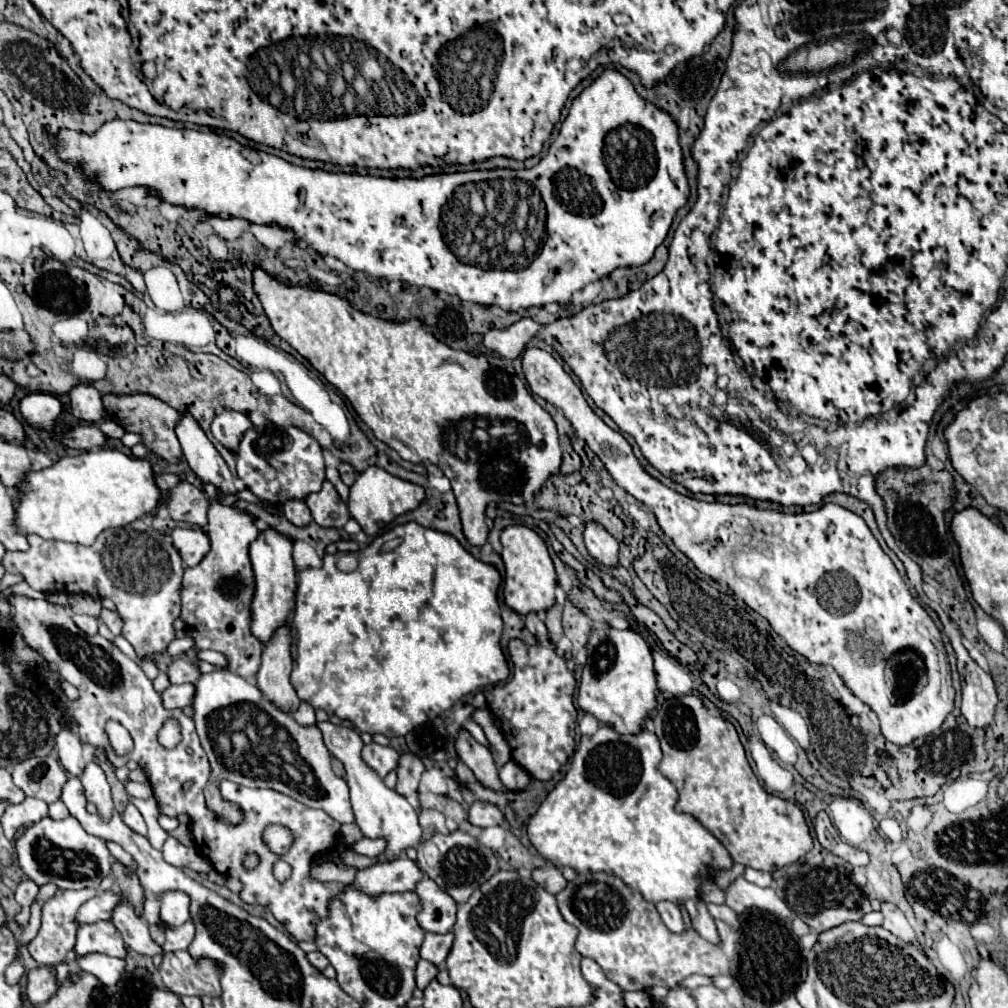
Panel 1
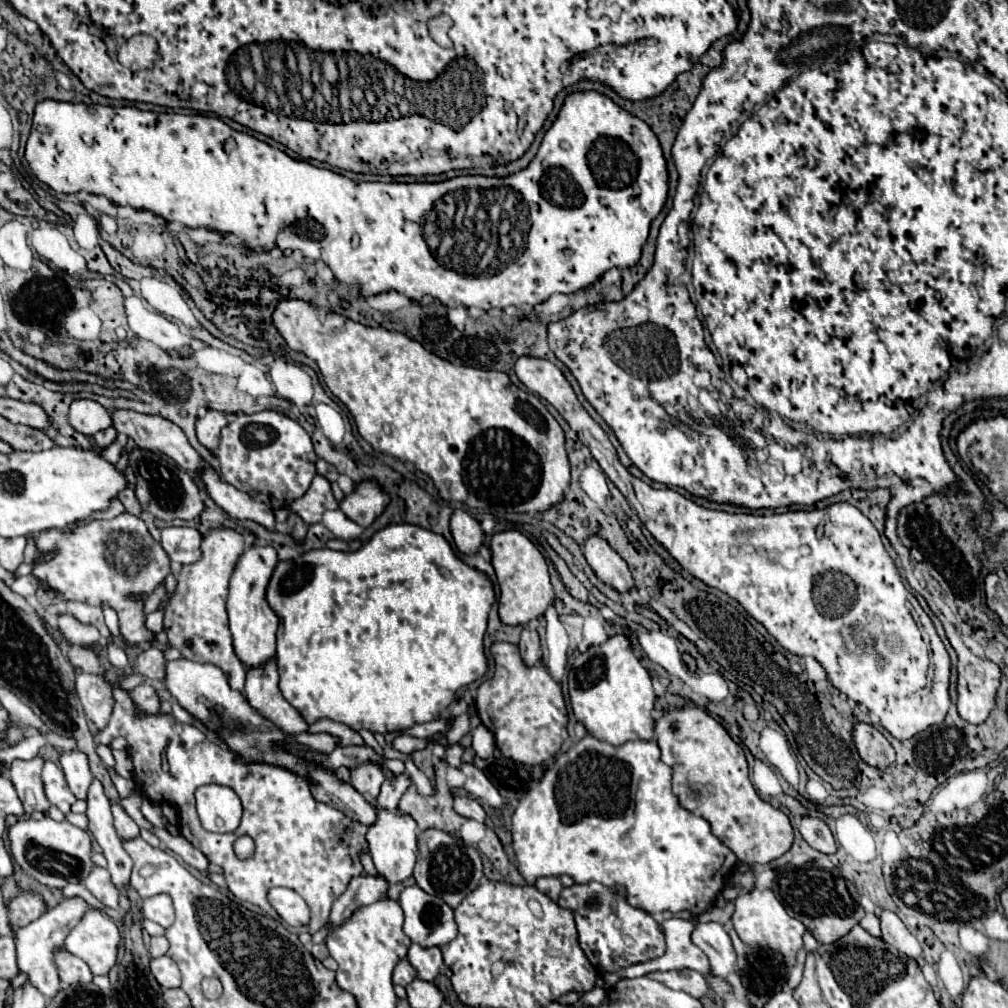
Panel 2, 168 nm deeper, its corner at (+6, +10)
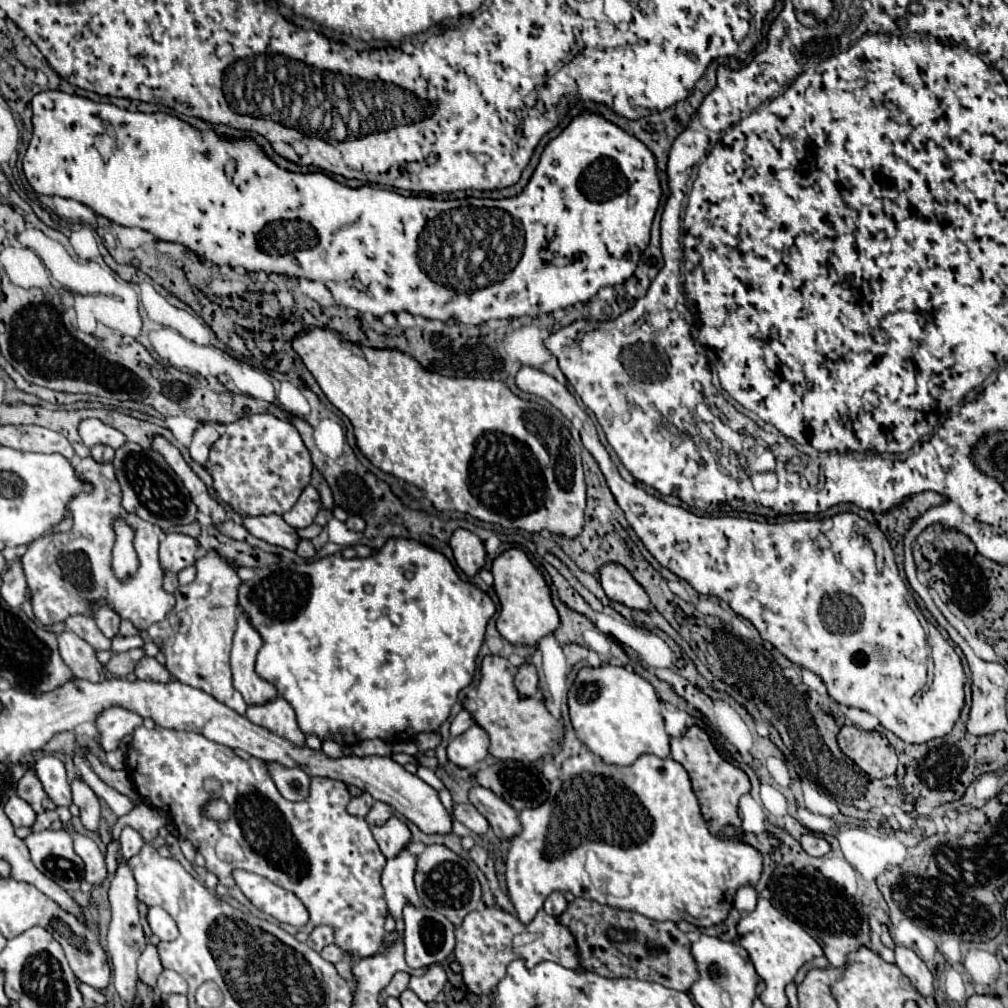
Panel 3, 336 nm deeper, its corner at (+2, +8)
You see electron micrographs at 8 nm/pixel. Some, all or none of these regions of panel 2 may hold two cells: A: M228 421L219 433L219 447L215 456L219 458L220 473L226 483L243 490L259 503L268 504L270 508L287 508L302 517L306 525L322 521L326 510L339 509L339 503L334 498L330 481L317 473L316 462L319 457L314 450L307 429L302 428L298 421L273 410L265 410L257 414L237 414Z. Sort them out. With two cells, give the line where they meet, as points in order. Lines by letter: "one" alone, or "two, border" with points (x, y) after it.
A: two, border (317, 473), (311, 479), (307, 489), (289, 508)

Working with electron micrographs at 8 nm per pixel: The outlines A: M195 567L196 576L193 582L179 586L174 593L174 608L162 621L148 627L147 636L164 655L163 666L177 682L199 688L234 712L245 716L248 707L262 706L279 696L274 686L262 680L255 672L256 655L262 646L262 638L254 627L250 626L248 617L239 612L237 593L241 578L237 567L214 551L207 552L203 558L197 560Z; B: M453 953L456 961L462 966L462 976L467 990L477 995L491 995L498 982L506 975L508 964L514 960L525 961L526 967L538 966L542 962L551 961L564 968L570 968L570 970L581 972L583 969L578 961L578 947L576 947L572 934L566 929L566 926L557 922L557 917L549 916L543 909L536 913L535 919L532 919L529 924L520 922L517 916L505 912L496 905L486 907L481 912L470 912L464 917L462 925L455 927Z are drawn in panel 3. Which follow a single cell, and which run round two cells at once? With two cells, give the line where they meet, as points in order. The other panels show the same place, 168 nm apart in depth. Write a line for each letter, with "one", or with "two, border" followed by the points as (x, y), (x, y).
A: two, border (238, 611), (229, 663), (232, 685), (248, 706)
B: one

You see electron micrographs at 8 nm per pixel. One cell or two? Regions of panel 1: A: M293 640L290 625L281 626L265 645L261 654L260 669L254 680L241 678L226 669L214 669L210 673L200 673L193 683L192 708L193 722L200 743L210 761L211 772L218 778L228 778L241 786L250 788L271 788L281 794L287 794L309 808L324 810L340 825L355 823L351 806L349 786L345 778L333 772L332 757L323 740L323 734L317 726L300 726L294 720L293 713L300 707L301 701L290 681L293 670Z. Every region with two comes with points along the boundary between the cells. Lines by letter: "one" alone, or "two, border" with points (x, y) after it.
A: two, border (254, 680), (253, 682), (266, 700), (292, 715)

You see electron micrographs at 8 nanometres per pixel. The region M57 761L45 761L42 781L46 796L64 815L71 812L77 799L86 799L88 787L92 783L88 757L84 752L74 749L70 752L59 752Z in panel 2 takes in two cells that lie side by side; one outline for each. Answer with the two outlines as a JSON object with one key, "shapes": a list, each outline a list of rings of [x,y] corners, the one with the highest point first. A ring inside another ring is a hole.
{"shapes":[[[[74,749],[70,752],[59,752],[57,757],[60,758],[57,758],[57,762],[64,771],[70,791],[73,792],[76,799],[86,799],[88,787],[93,779],[86,754]]],[[[50,759],[45,761],[42,781],[47,799],[51,805],[58,807],[64,815],[71,812],[72,806],[77,799],[73,792],[70,791],[64,771],[62,771],[62,767],[56,760],[54,762],[50,762]]]]}

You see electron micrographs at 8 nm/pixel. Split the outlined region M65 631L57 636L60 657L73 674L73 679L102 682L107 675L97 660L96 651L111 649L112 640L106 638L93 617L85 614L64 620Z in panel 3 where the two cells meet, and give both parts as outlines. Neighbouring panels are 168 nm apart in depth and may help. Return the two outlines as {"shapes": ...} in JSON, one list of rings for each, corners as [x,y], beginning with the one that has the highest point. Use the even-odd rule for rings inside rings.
{"shapes":[[[[78,614],[66,618],[64,624],[66,624],[65,630],[77,634],[82,640],[88,642],[94,650],[108,651],[111,649],[112,640],[106,638],[106,636],[100,632],[93,617],[85,614]]],[[[65,630],[57,636],[60,657],[73,674],[73,679],[102,682],[107,675],[97,660],[96,650],[74,632]]]]}

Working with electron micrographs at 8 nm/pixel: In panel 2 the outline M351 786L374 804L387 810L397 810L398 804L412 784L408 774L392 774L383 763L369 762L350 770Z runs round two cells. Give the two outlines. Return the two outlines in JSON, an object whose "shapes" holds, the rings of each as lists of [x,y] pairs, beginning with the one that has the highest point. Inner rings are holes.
{"shapes":[[[[369,762],[350,770],[351,786],[371,802],[379,796],[381,784],[387,778],[383,763]]],[[[406,771],[401,774],[388,772],[386,780],[381,784],[379,796],[375,799],[374,804],[387,810],[397,810],[402,795],[404,795],[404,792],[408,790],[411,784],[412,780],[410,776],[406,774]]]]}

